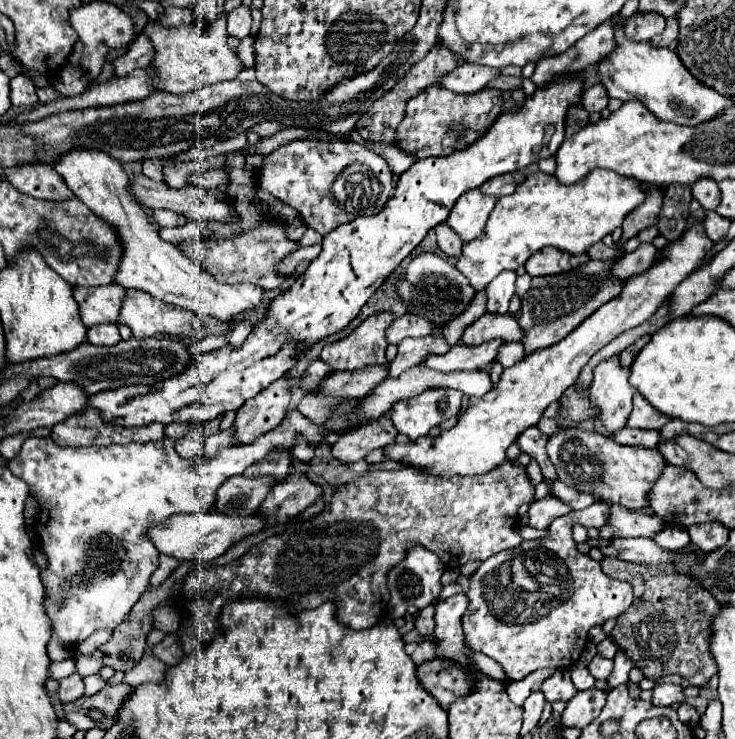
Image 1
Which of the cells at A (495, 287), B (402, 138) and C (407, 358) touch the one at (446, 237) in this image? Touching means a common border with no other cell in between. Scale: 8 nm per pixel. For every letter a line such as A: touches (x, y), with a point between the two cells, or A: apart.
A: apart
B: apart
C: apart

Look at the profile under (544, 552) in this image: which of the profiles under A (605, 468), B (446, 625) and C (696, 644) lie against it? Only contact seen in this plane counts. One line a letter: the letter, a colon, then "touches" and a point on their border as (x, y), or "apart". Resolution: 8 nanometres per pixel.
A: touches (604, 501)
B: touches (461, 620)
C: touches (620, 580)

